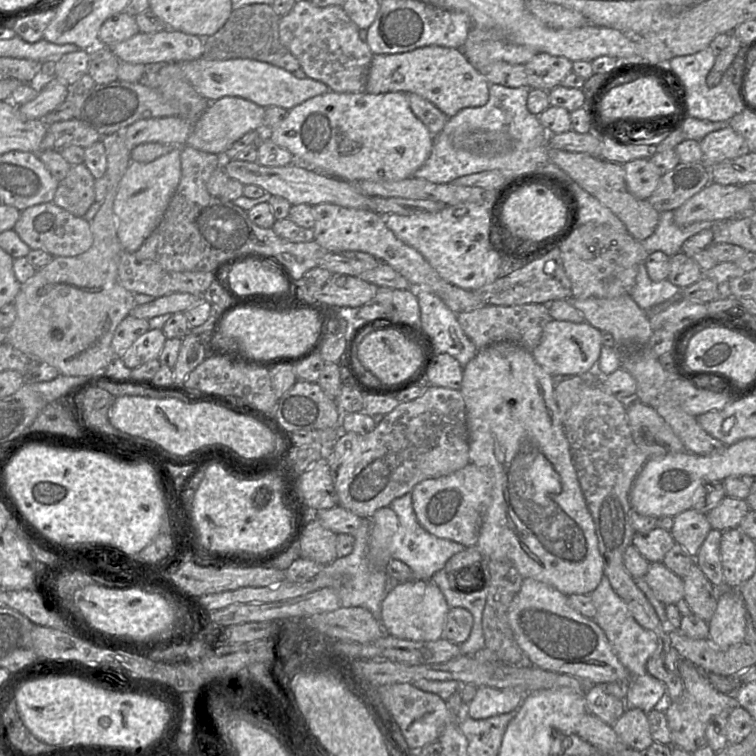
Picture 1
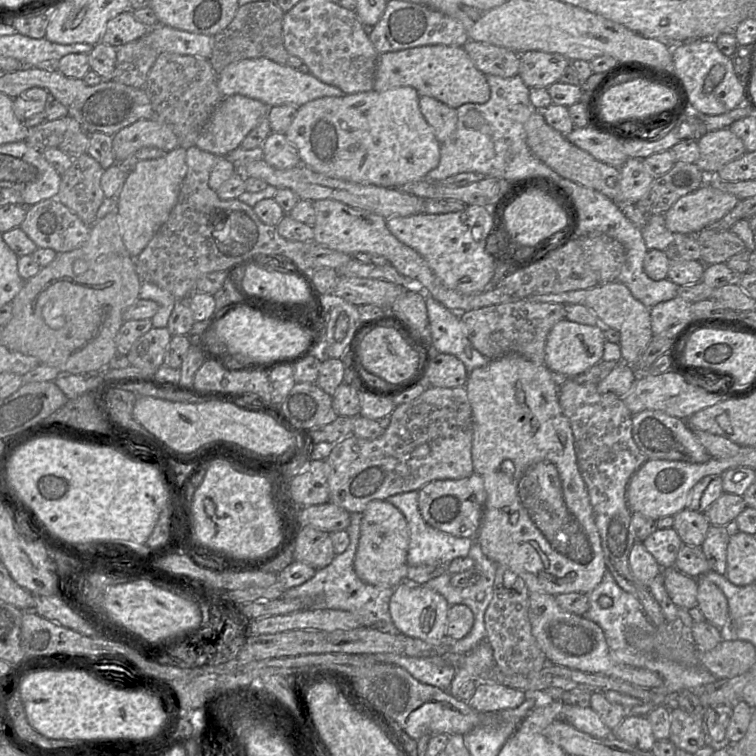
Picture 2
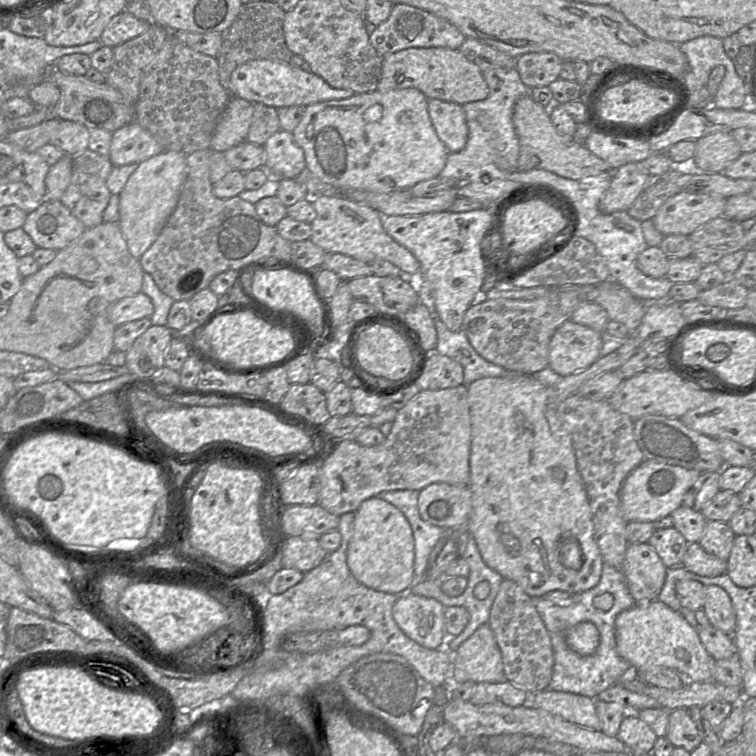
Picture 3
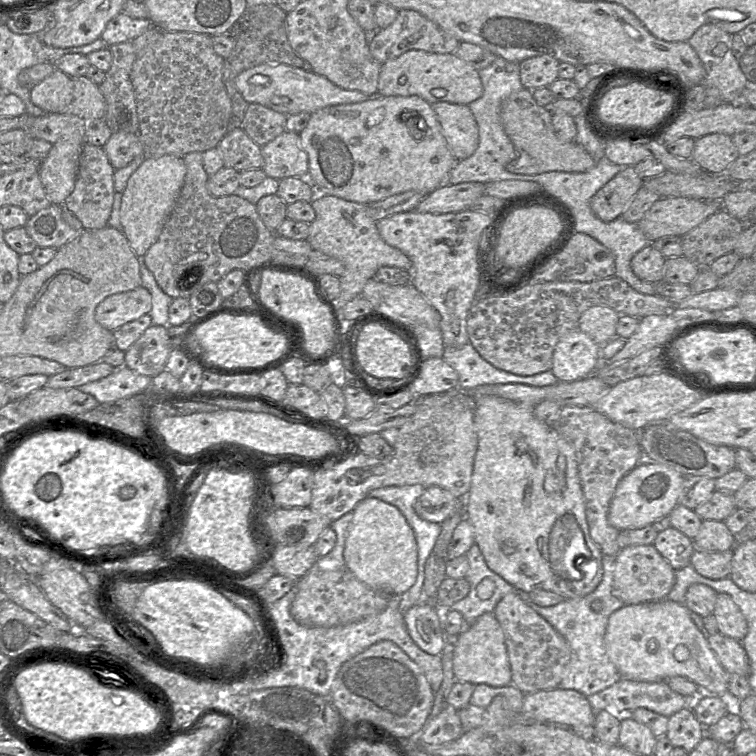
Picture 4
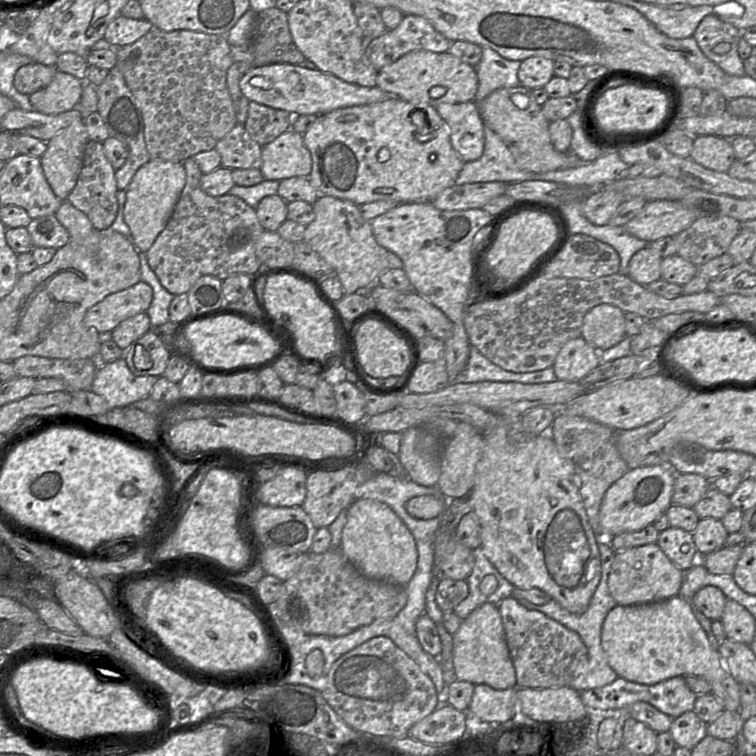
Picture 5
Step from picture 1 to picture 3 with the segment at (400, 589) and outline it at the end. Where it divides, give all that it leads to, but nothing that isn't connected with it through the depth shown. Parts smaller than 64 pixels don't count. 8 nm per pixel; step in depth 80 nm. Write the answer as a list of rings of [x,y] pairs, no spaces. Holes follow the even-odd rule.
[[[409,590],[394,603],[392,616],[410,639],[426,648],[437,649],[445,635],[444,610],[445,607],[436,599]]]

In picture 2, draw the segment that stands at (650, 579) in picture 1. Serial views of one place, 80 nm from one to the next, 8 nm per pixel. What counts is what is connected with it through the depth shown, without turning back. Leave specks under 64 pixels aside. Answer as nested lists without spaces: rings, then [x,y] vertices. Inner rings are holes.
[[[675,567],[662,569],[661,575],[665,590],[677,607],[696,607],[698,586],[695,578],[685,575]]]

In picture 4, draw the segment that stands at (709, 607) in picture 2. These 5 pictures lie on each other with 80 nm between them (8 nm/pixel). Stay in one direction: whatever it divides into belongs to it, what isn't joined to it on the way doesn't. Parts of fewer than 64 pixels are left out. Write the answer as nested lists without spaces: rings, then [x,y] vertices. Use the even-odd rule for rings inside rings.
[[[717,593],[712,614],[718,624],[719,633],[741,641],[748,632],[747,621],[739,607],[726,593]]]

